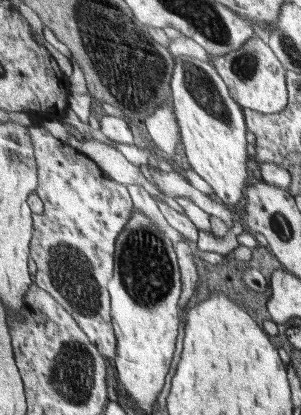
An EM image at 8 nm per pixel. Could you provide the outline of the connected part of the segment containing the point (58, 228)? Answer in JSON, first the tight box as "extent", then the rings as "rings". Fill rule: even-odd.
{"extent":[31,126,134,357],"rings":[[[31,126],[40,184],[37,189],[45,204],[42,214],[33,213],[35,234],[31,243],[31,258],[37,264],[35,284],[46,290],[60,305],[75,317],[82,330],[106,357],[117,357],[116,336],[112,326],[108,280],[114,276],[114,250],[120,232],[131,222],[134,206],[127,185],[111,179],[99,164],[72,145],[56,138],[46,127]]]}

